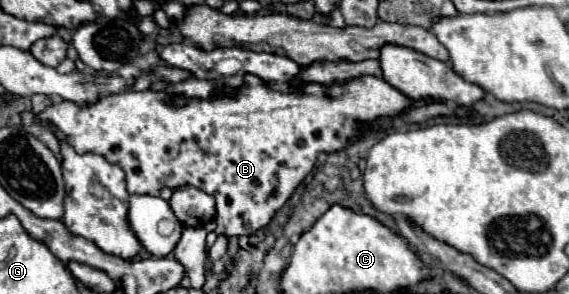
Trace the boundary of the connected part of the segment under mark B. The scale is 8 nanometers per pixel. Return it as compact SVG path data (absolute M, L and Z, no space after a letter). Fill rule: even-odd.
M246 75L246 87L228 89L222 87L224 95L212 101L192 99L186 107L172 107L164 101L162 93L154 91L126 91L108 95L96 105L78 107L70 101L60 101L40 113L40 123L54 123L66 133L68 143L76 153L100 153L110 163L116 163L126 173L128 193L158 195L162 187L178 189L190 183L206 193L216 195L216 231L226 237L252 235L254 231L268 225L272 215L290 199L302 179L314 169L318 153L332 153L354 141L360 123L370 123L376 117L396 117L410 105L410 99L398 89L388 85L380 77L362 77L344 85L322 87L306 83L302 93L280 93L268 89L258 77Z

